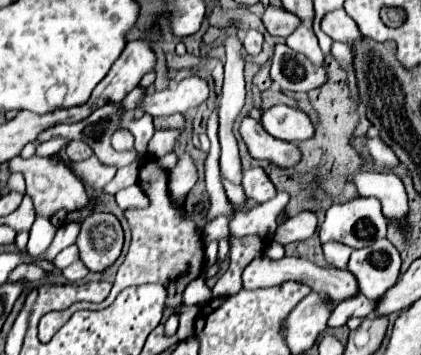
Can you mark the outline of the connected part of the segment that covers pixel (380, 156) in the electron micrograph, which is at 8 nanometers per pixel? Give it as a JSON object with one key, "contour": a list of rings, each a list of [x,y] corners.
{"contour":[[[378,136],[372,138],[372,140],[364,138],[364,144],[370,148],[370,156],[372,156],[376,162],[380,162],[380,164],[384,164],[384,166],[388,166],[388,168],[396,168],[396,166],[400,166],[398,156],[390,150],[390,146],[386,146],[384,142],[380,142]]]}

